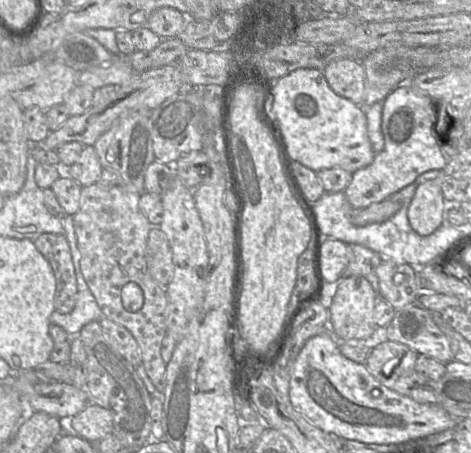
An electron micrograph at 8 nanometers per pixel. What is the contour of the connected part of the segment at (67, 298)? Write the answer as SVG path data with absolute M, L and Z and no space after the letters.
M43 233L33 240L35 247L50 263L55 278L55 310L68 314L77 302L77 281L68 241L63 234Z

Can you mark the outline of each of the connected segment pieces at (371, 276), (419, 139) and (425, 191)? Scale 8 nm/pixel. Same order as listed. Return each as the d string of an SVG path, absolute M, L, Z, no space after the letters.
M348 245L348 265L343 271L341 278L351 276L362 276L372 285L374 291L379 296L379 281L376 269L382 262L383 258L373 250L359 245Z
M397 86L383 101L382 133L385 145L372 163L352 173L352 180L344 190L353 209L382 202L412 184L421 174L443 170L447 158L442 152L441 137L436 132L438 120L434 101L412 86Z
M445 174L439 176L433 180L428 180L419 185L415 191L414 197L408 208L408 221L411 228L420 236L428 236L435 232L442 224L444 214L448 208L447 202L445 201L441 186L446 177Z

